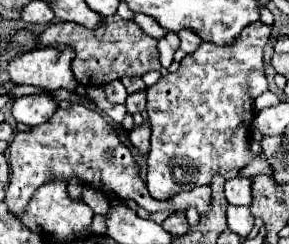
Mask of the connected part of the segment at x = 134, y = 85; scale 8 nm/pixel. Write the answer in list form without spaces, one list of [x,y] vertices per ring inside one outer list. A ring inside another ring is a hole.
[[[123,76],[123,78],[121,78],[121,82],[123,82],[123,86],[125,86],[125,90],[127,90],[129,94],[133,94],[133,92],[139,92],[139,90],[145,90],[145,88],[147,88],[139,76]]]

